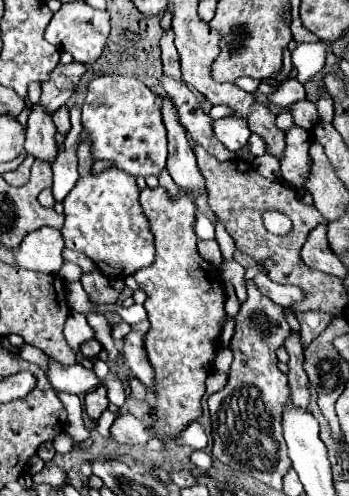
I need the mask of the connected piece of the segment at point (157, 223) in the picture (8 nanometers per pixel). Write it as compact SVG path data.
M158 186L158 188L144 188L140 192L140 204L142 210L150 222L150 230L154 234L154 244L156 244L156 260L148 266L142 268L134 274L138 286L142 292L146 292L146 302L144 308L148 312L150 320L150 330L144 336L144 350L148 356L148 362L154 368L154 406L152 406L152 430L162 442L172 442L178 438L194 420L202 416L202 396L206 394L204 382L206 378L214 372L214 358L218 354L218 340L220 340L220 330L226 320L224 312L224 288L218 286L218 276L214 274L214 268L198 254L198 236L194 232L196 224L196 204L194 198L186 192L180 192L176 200L168 196L168 192Z

